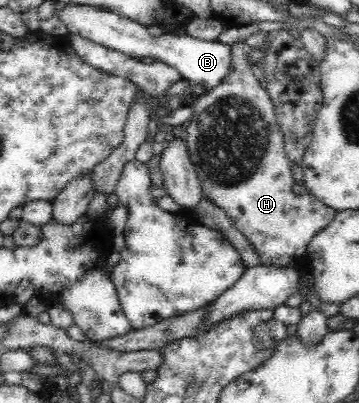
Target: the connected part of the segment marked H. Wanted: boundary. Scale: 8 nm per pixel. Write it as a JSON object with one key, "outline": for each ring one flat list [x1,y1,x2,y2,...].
{"outline":[[245,38,236,39,231,45,231,69,227,76,193,103,194,117,188,125,186,143,189,159,200,178,203,197,224,210,232,226,254,246,254,252,258,254,258,265,299,268,299,261,307,253,308,243,320,230,326,229,337,212,310,193,298,196,292,192,294,181,292,166,284,149,285,139,277,123,270,95,256,80,244,57,247,49]]}

